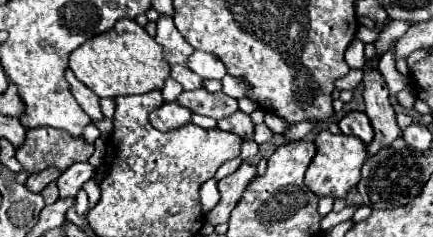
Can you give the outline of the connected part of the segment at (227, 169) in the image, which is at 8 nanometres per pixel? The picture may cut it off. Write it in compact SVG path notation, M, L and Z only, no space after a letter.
M237 157L237 159L231 159L231 161L227 161L227 163L223 163L219 169L217 169L217 173L215 173L215 179L217 181L221 181L223 177L227 177L227 175L231 175L235 169L239 169L239 165L241 165L243 161Z

